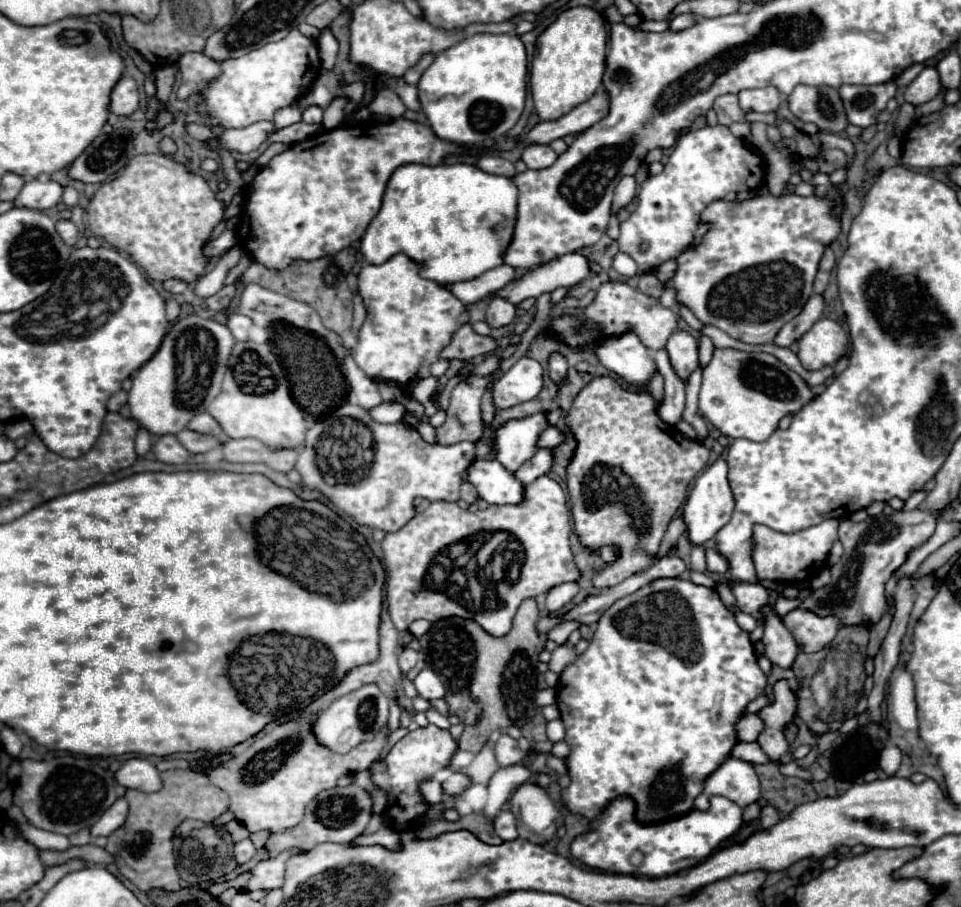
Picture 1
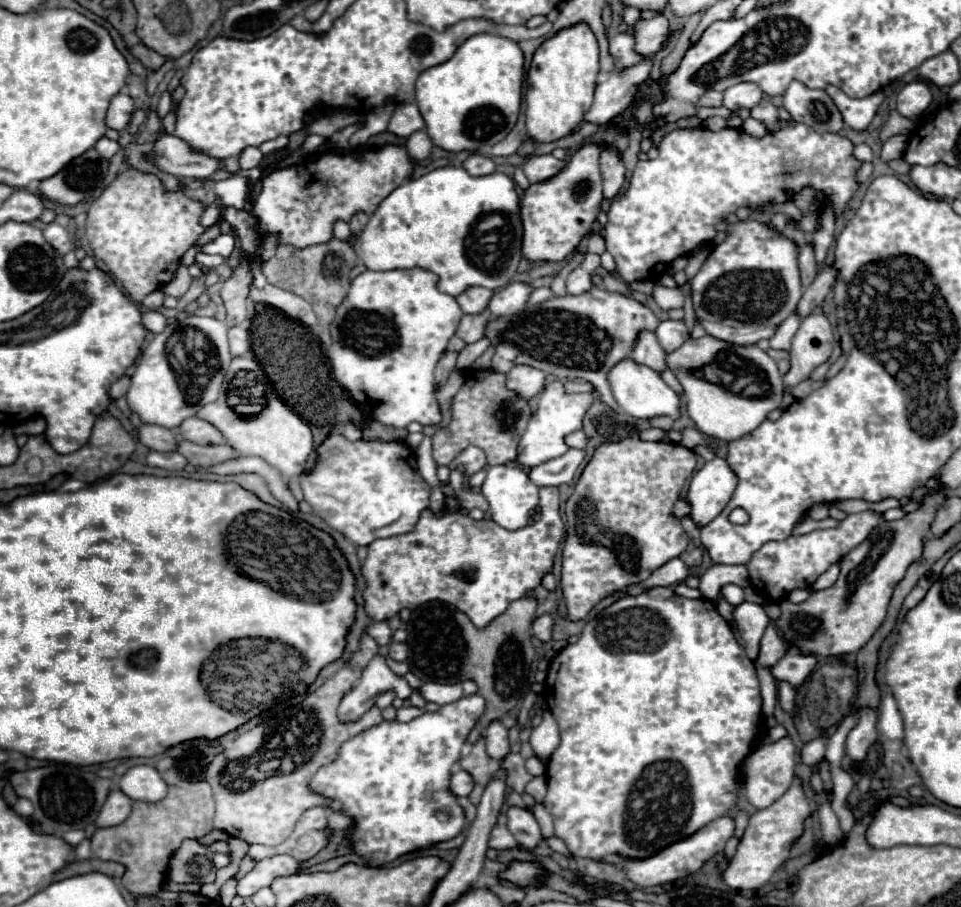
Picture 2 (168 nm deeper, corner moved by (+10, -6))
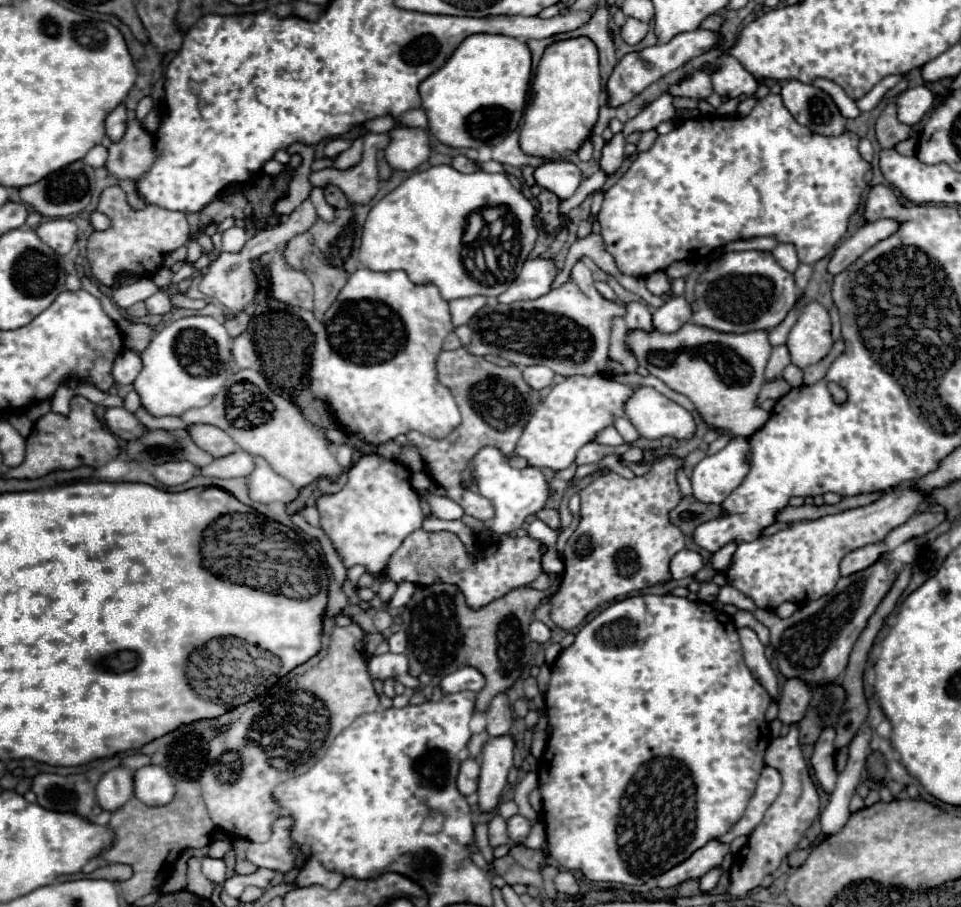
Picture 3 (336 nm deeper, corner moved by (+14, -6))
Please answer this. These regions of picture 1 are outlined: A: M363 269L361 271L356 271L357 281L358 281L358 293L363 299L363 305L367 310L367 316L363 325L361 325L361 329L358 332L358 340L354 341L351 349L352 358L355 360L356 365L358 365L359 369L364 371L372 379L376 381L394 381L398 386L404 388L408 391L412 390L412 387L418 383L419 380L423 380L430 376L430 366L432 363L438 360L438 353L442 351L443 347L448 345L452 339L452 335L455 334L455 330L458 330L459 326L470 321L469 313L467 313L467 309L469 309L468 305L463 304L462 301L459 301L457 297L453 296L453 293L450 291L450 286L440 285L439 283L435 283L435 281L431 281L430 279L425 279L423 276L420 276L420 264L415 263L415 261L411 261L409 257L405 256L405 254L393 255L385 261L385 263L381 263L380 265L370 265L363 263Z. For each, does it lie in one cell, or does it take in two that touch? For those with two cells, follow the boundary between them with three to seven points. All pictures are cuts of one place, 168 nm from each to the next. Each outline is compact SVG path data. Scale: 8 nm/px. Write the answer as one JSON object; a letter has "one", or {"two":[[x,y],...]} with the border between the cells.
{"A":"one"}

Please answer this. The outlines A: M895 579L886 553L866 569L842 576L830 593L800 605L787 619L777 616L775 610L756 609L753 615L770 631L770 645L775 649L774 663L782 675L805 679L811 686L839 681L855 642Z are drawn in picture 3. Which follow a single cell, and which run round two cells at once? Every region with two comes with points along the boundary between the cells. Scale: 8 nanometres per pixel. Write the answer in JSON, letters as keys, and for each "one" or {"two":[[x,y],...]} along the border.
{"A":"one"}

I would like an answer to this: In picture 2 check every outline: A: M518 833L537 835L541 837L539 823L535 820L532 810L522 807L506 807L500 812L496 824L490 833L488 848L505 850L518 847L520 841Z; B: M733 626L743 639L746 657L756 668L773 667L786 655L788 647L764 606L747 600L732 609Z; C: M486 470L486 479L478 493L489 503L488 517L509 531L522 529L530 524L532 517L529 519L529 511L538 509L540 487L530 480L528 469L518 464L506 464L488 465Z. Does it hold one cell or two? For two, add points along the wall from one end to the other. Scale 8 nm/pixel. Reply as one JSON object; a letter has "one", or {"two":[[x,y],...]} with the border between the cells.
{"A":{"two":[[505,811],[506,827],[516,837]]},"B":{"two":[[771,621],[763,631],[754,662]]},"C":"one"}

